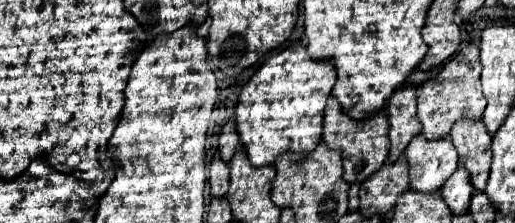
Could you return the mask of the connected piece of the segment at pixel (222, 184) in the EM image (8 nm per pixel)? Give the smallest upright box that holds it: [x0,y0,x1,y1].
[210,154,228,196]

